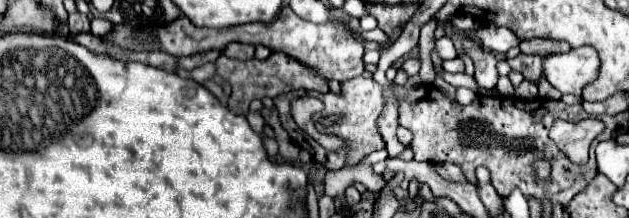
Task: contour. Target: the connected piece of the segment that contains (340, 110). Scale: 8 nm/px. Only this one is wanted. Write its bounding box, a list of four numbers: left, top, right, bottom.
[313,77,385,169]

